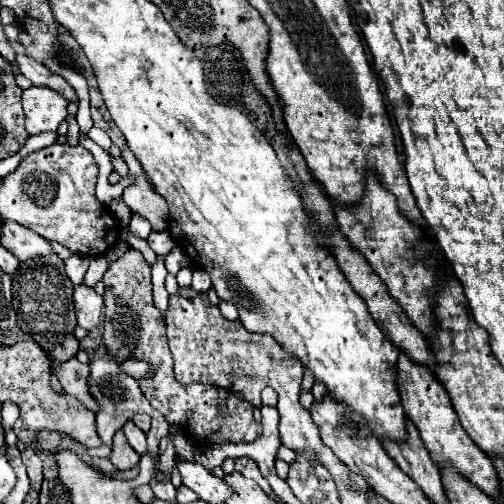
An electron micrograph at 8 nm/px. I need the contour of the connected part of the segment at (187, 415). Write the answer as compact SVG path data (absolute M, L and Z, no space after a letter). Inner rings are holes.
M128 248L122 256L118 256L104 274L105 303L104 340L108 352L118 360L124 362L126 358L140 358L152 364L152 378L140 382L144 396L150 400L152 408L164 414L164 418L176 426L182 426L184 432L190 432L194 438L204 442L252 442L260 438L262 426L252 416L254 406L246 400L238 400L230 396L228 404L228 418L224 418L218 410L218 394L214 386L194 384L182 386L174 380L172 374L172 354L168 350L166 340L166 326L162 322L160 312L152 302L152 284L150 284L150 266L144 256ZM261 430L261 432L258 432ZM228 432L238 432L238 440L230 440ZM248 432L248 434L244 434ZM246 436L246 438L244 438Z

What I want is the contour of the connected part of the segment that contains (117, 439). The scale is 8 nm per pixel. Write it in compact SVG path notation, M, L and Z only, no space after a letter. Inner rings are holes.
M122 430L114 436L114 444L112 444L112 456L110 462L116 466L116 470L130 470L134 466L138 466L138 454L128 446L128 440L124 438Z

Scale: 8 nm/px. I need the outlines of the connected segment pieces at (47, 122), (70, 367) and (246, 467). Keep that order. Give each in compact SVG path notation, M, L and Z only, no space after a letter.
M32 86L22 94L24 114L26 114L26 132L42 134L56 132L60 122L66 120L66 98L56 94L46 86Z
M70 358L56 368L56 374L58 374L60 384L66 394L74 396L84 406L88 406L88 410L96 412L98 400L88 390L88 364L82 364L76 358Z
M244 456L244 458L238 458L238 460L236 460L236 468L238 468L244 476L254 478L254 480L260 484L260 488L262 488L270 498L274 498L274 492L272 492L268 480L260 474L260 470L258 470L258 466L256 466L254 460L250 460L250 458L246 458L246 456Z

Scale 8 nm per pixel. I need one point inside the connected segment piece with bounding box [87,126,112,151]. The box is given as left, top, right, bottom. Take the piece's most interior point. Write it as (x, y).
(99, 136)

